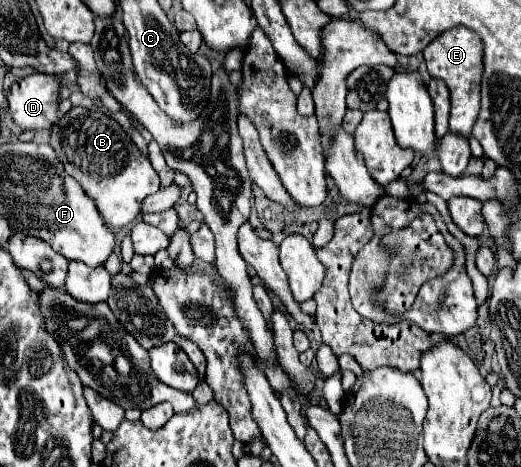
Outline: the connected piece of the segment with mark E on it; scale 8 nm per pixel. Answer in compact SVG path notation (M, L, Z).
M454 28L440 34L434 42L424 48L424 60L432 78L446 82L452 98L450 110L450 132L470 138L472 128L480 112L480 78L482 78L482 42L478 34L466 28Z

